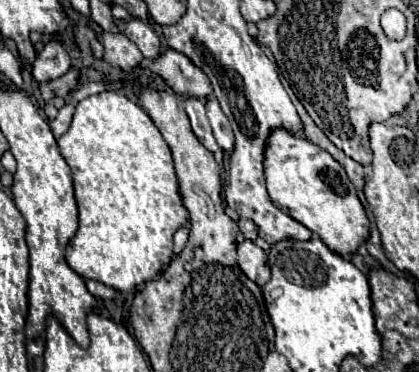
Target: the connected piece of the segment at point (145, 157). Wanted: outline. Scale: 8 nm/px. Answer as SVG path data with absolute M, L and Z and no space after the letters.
M103 91L79 101L71 127L59 137L59 149L71 167L75 199L79 205L79 229L67 245L67 263L83 279L101 281L121 293L157 279L173 257L173 233L187 221L181 203L171 149L151 117L119 91Z

